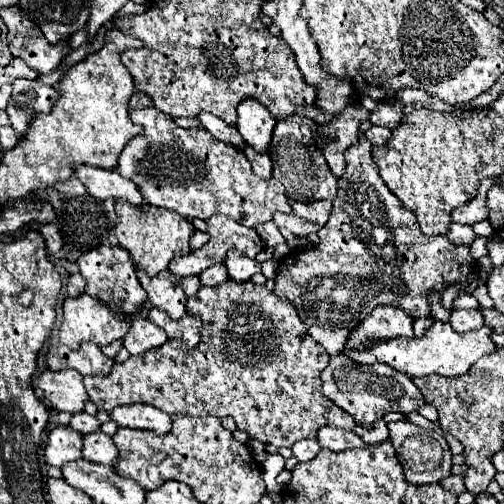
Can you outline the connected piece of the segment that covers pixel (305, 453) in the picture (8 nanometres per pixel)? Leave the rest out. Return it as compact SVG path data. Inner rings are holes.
M304 439L304 441L298 441L298 443L292 447L292 451L294 451L294 457L296 457L298 461L312 461L312 459L318 455L320 445L318 445L316 439Z

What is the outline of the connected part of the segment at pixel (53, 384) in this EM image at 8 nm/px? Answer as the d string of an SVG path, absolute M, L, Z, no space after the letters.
M76 369L64 371L44 371L36 383L38 389L44 391L44 399L56 411L66 413L82 413L88 403L88 393L84 387L84 377Z

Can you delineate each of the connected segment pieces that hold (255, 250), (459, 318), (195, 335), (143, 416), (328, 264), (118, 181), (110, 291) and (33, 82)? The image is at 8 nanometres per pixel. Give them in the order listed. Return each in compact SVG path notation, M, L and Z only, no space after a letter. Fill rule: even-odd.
M214 215L210 219L206 219L206 225L208 225L208 235L210 235L210 241L196 249L196 251L190 251L188 257L176 257L170 265L168 265L168 271L178 275L178 277L190 277L190 275L200 275L204 269L212 267L212 265L218 265L218 263L224 263L226 261L226 253L230 249L238 249L242 251L244 255L248 257L256 257L262 249L264 249L264 243L260 239L260 235L256 233L256 229L252 227L244 227L242 223L234 221L232 217L224 217L224 215Z
M454 309L450 315L450 325L458 333L468 333L484 325L484 317L478 309Z
M152 309L148 319L156 323L160 329L164 329L168 339L180 339L192 349L200 345L200 319L198 317L184 315L180 321L172 321L170 317L166 317L166 313L162 313L162 309Z
M122 405L116 407L110 413L112 421L118 423L118 427L132 427L132 429L146 429L154 431L160 437L170 431L172 417L168 413L162 413L160 409L154 409L152 405Z
M358 137L358 145L346 151L346 173L340 179L338 197L334 199L334 209L328 223L318 231L320 245L310 249L290 251L288 257L278 265L274 293L290 301L300 319L308 325L310 335L328 351L328 355L340 355L344 337L366 319L374 307L392 305L402 307L412 319L430 317L430 295L444 293L450 285L466 281L476 271L476 259L470 253L470 245L452 245L446 235L424 235L418 229L418 219L410 209L386 189L386 183L378 175L378 165L372 161L372 145Z
M78 165L74 167L74 175L88 187L90 195L94 195L96 199L122 199L128 201L134 207L148 207L148 201L142 197L142 191L138 189L138 185L134 185L134 181L124 179L122 175L118 175L114 169L106 171L106 169L98 169L98 167L88 167L88 165Z
M106 243L106 245L100 245L100 247L80 255L76 263L80 267L82 277L86 279L86 293L88 295L106 301L112 307L122 309L126 315L138 313L142 309L142 305L146 301L146 293L136 277L136 267L132 265L132 259L126 249L112 245L112 243Z
M16 79L14 91L8 101L6 113L10 119L10 127L16 131L16 137L22 139L28 133L30 121L38 113L50 113L54 103L58 101L58 89L52 85L44 85L38 79Z

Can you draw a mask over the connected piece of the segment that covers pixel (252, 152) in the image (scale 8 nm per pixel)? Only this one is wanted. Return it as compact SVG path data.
M244 145L244 153L246 153L246 157L250 159L252 169L254 169L260 177L264 177L264 179L272 177L272 161L270 161L270 157L268 157L266 153L258 153L256 149L250 149L250 145Z

